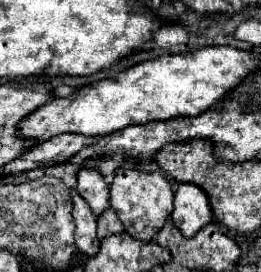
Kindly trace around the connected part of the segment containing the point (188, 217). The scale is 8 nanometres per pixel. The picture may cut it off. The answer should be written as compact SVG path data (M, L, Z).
M184 183L178 185L174 193L174 211L172 221L184 237L196 235L208 221L212 221L212 209L200 187Z

